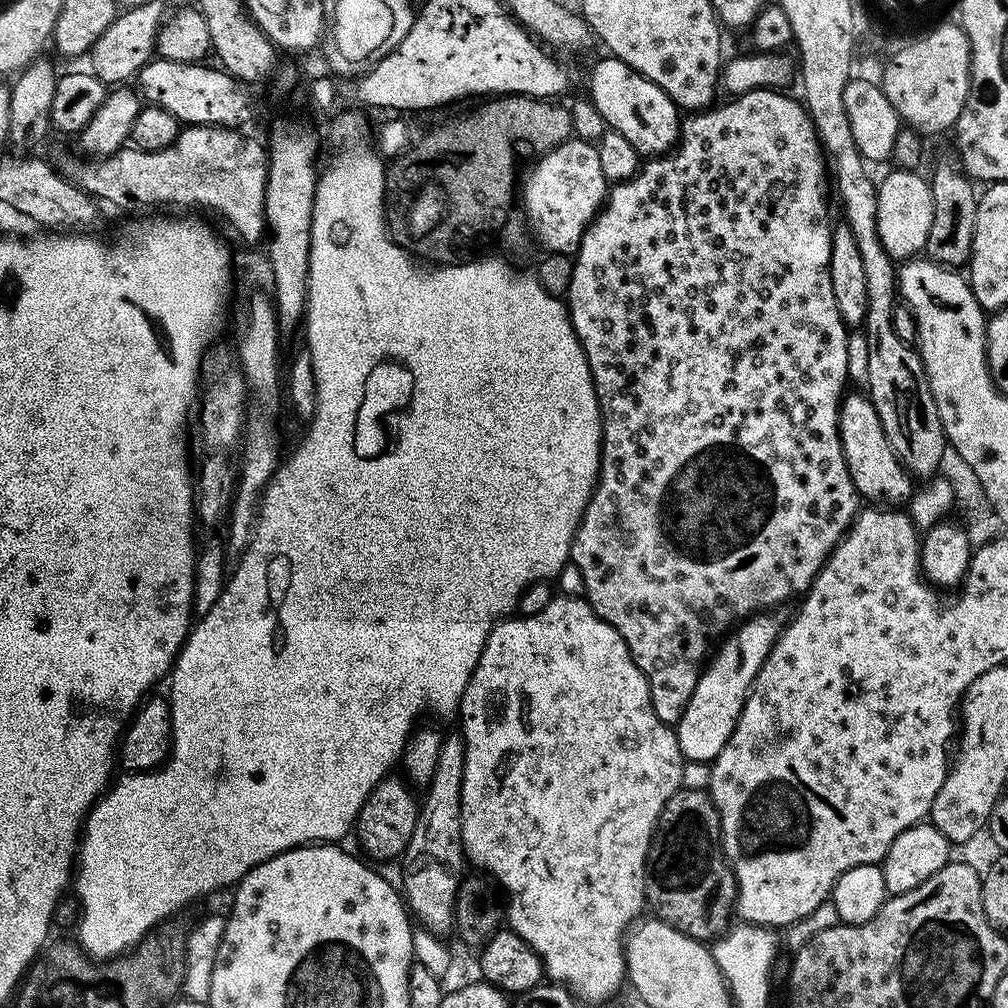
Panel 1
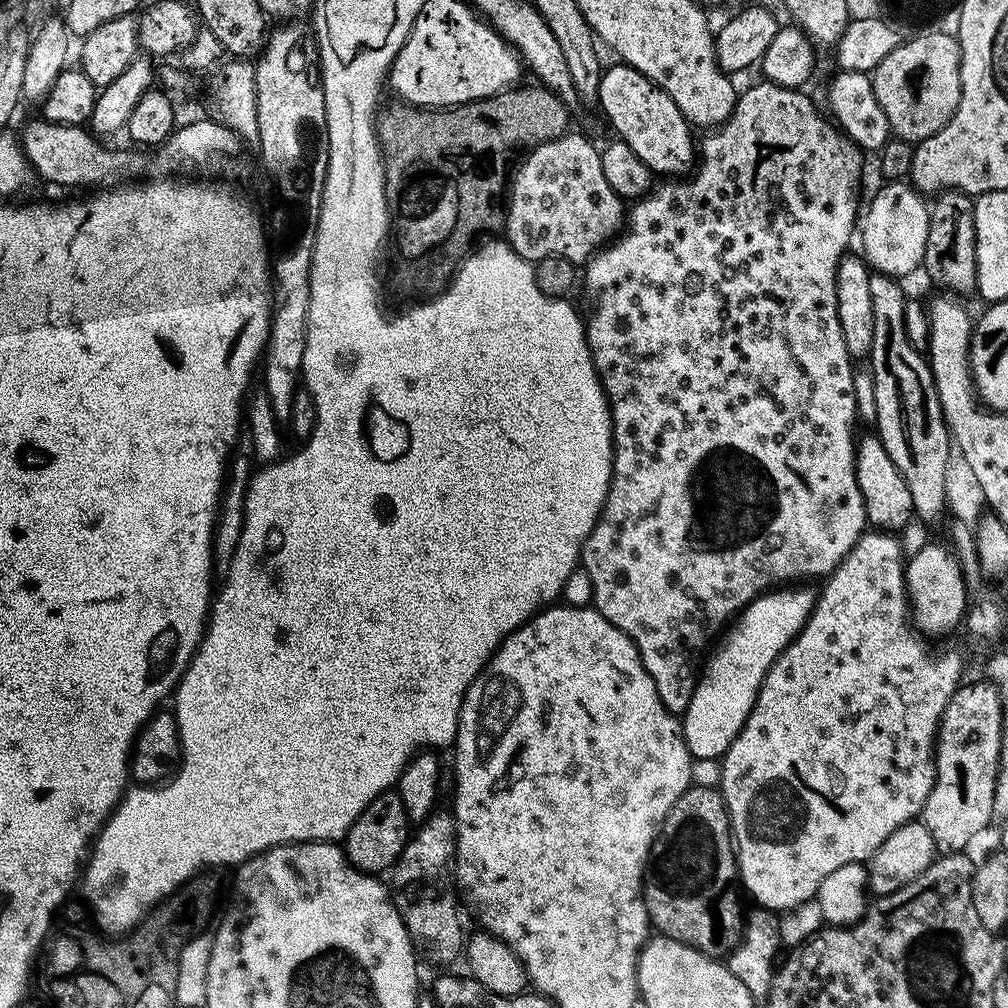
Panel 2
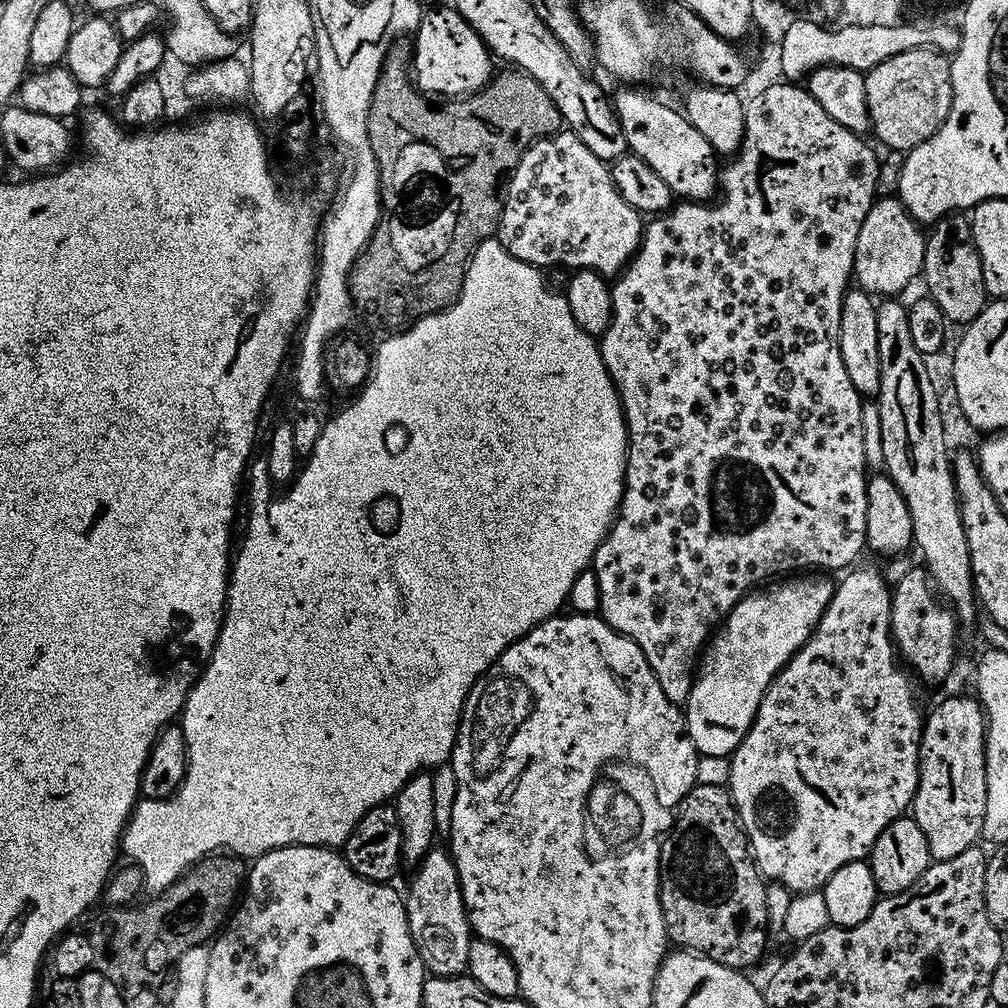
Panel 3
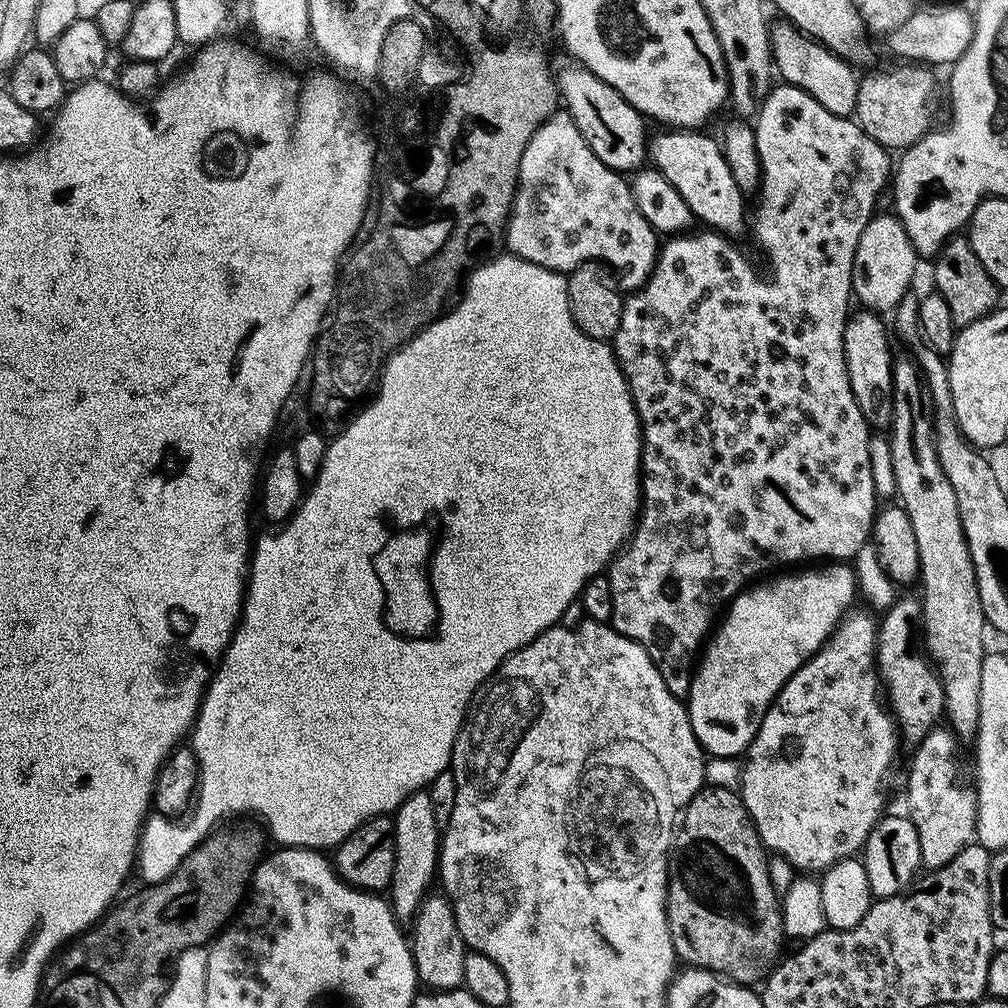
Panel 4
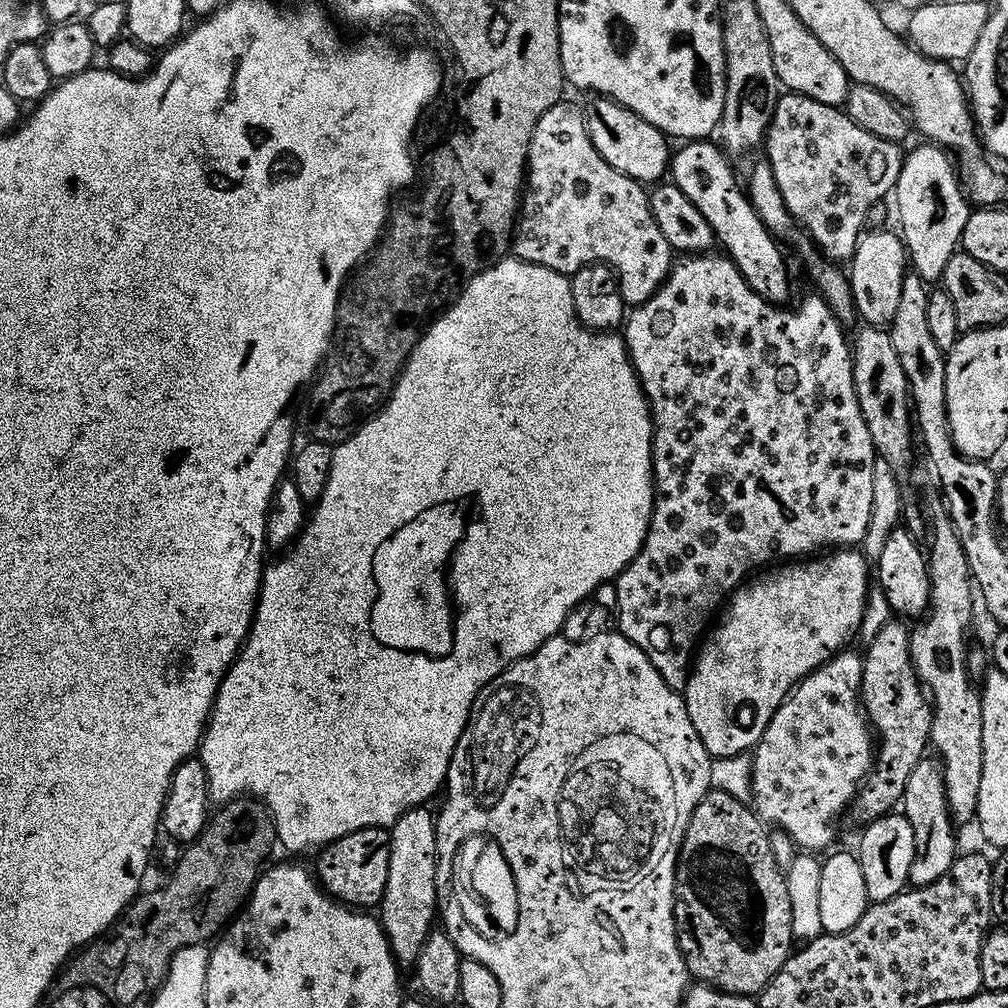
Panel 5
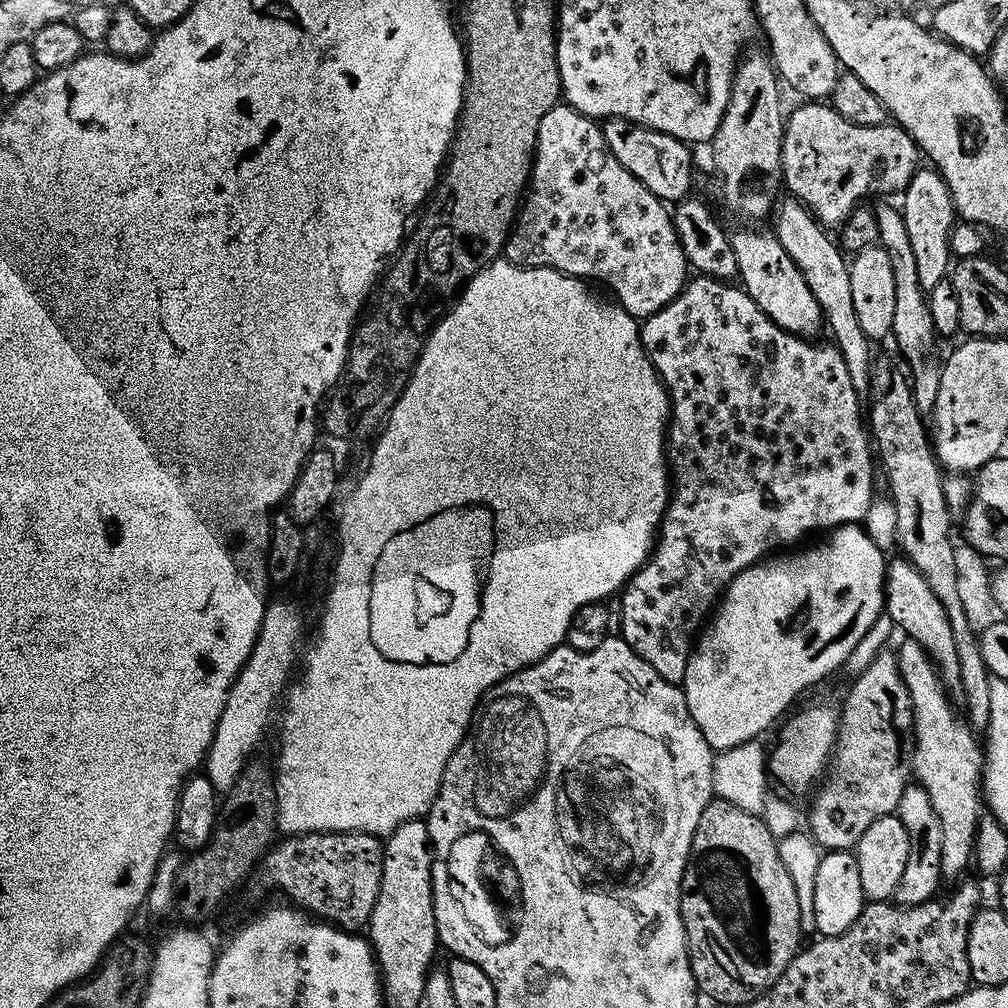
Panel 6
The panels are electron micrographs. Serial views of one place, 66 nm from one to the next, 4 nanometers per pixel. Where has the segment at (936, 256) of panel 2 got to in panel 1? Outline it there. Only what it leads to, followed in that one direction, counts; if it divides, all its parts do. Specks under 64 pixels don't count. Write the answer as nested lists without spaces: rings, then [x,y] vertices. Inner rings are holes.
[[[951,155],[942,157],[936,164],[929,184],[934,215],[927,234],[925,253],[929,259],[945,267],[960,268],[971,259],[974,222],[977,220],[978,194],[973,181]]]

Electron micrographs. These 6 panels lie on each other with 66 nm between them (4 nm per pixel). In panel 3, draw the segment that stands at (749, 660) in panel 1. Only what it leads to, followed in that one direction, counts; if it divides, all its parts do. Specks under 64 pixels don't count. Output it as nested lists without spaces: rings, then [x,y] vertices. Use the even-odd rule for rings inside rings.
[[[796,574],[767,586],[757,587],[737,600],[722,625],[720,631],[724,632],[717,631],[709,639],[703,649],[686,705],[688,736],[694,742],[700,756],[716,755],[728,758],[740,745],[744,733],[758,714],[758,706],[770,682],[783,670],[786,662],[790,662],[792,655],[812,637],[812,631],[816,629],[816,624],[819,623],[832,598],[833,581],[828,581],[824,576],[827,575]]]

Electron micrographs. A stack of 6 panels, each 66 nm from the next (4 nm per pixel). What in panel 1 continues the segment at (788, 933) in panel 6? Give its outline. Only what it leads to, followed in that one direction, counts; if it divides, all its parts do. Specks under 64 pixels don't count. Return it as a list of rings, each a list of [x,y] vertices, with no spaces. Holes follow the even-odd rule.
[[[681,786],[678,791],[672,795],[666,802],[666,806],[662,810],[662,814],[658,818],[656,823],[656,830],[652,833],[652,845],[648,848],[648,867],[646,869],[647,880],[644,885],[644,894],[646,897],[646,904],[649,909],[653,908],[655,915],[666,921],[670,926],[674,926],[674,930],[678,930],[682,934],[686,934],[690,938],[701,942],[711,941],[713,938],[719,937],[721,933],[729,927],[730,922],[728,922],[728,911],[731,913],[733,911],[734,905],[736,903],[736,876],[732,872],[732,869],[722,851],[722,841],[720,839],[720,815],[718,810],[714,806],[711,795],[702,789],[690,789]]]

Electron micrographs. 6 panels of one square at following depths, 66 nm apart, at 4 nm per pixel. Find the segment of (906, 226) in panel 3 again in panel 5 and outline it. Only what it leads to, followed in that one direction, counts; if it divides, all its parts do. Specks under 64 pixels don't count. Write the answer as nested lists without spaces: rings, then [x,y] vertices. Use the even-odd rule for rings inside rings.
[[[865,231],[857,242],[856,249],[852,251],[852,269],[849,267],[846,275],[854,294],[857,317],[865,325],[891,325],[894,310],[898,310],[898,298],[902,298],[906,253],[903,239],[895,231],[892,232]]]

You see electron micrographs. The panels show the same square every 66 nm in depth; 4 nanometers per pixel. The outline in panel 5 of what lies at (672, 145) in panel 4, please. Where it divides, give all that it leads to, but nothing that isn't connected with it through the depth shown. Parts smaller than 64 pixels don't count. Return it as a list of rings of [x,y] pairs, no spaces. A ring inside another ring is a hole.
[[[696,138],[691,142],[681,143],[684,145],[677,152],[675,149],[671,153],[671,183],[676,184],[678,190],[682,190],[682,194],[686,194],[686,198],[690,198],[690,202],[694,202],[694,206],[698,206],[698,210],[702,210],[702,218],[706,218],[706,222],[710,222],[710,230],[714,230],[716,244],[719,247],[724,247],[721,249],[736,263],[742,278],[746,278],[748,285],[763,300],[767,300],[777,306],[783,305],[787,301],[784,299],[792,292],[792,280],[788,277],[788,264],[784,261],[783,254],[780,253],[779,246],[781,247],[781,245],[778,243],[777,237],[773,236],[769,232],[768,227],[758,218],[758,214],[748,201],[741,181],[740,184],[736,181],[736,176],[732,173],[731,166],[728,165],[729,157],[715,143],[713,143],[714,145],[708,143],[712,142],[704,138]]]

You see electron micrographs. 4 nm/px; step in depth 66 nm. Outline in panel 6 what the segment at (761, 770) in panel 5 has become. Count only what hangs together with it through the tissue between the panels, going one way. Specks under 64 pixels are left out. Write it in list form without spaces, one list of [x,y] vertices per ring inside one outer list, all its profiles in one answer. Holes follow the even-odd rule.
[[[808,704],[801,712],[795,712],[791,713],[792,728],[782,729],[780,744],[774,745],[772,750],[770,748],[766,768],[773,781],[776,779],[778,783],[800,792],[803,788],[811,789],[821,779],[829,763],[836,746],[838,712],[828,704]]]

